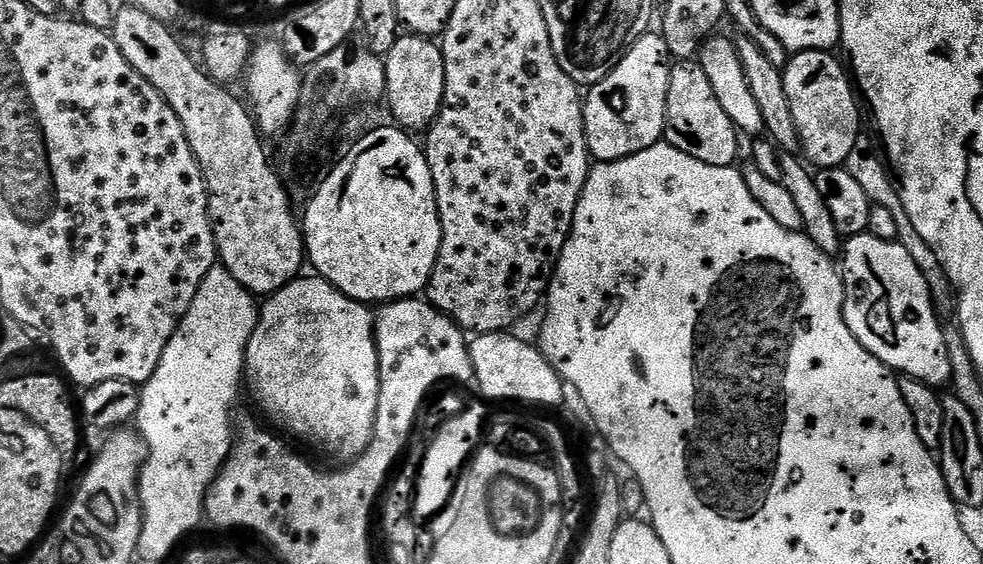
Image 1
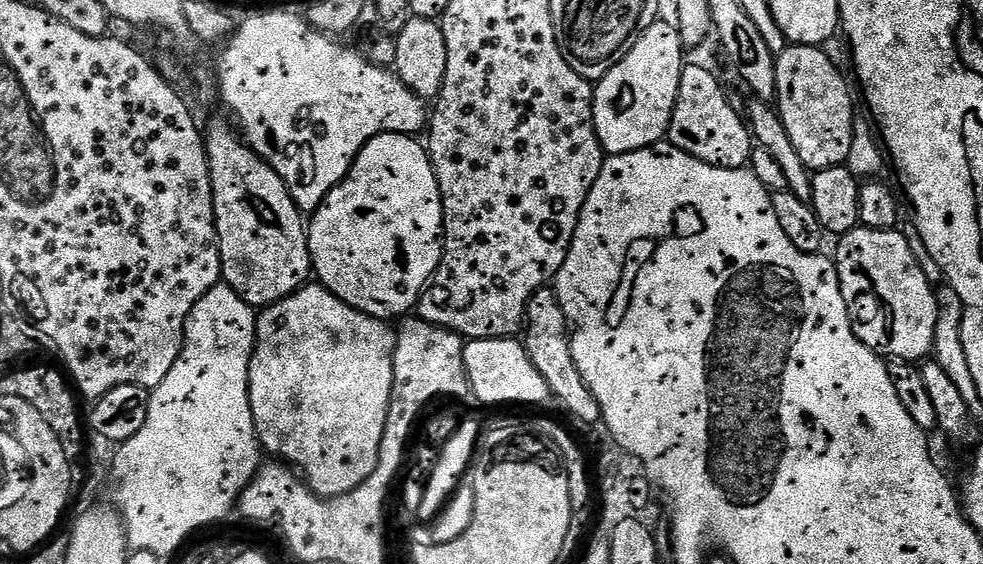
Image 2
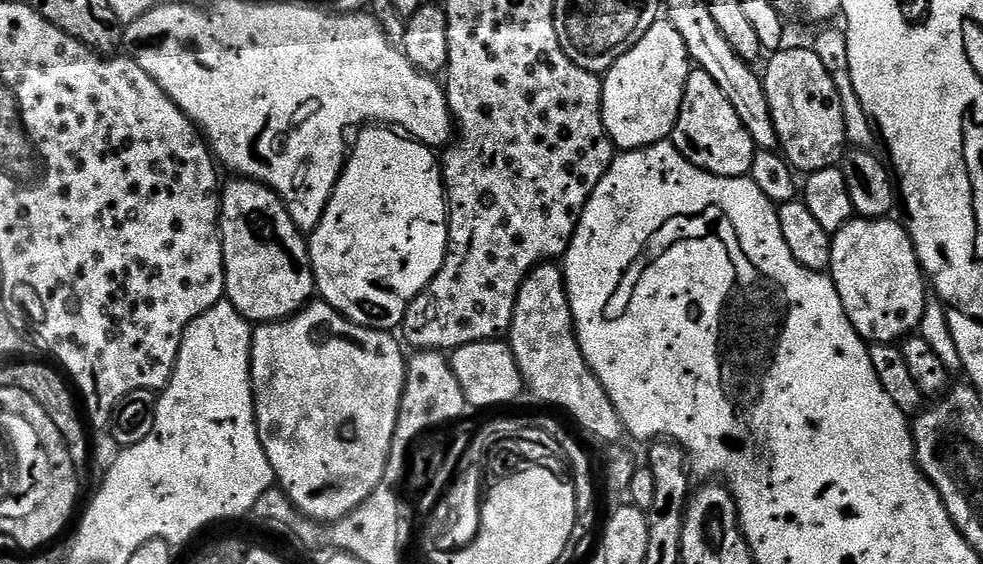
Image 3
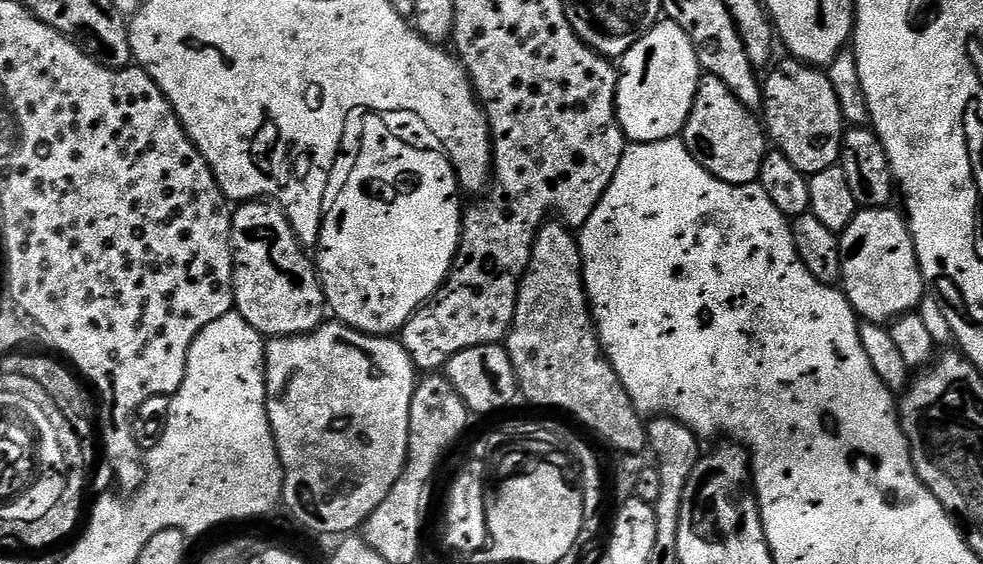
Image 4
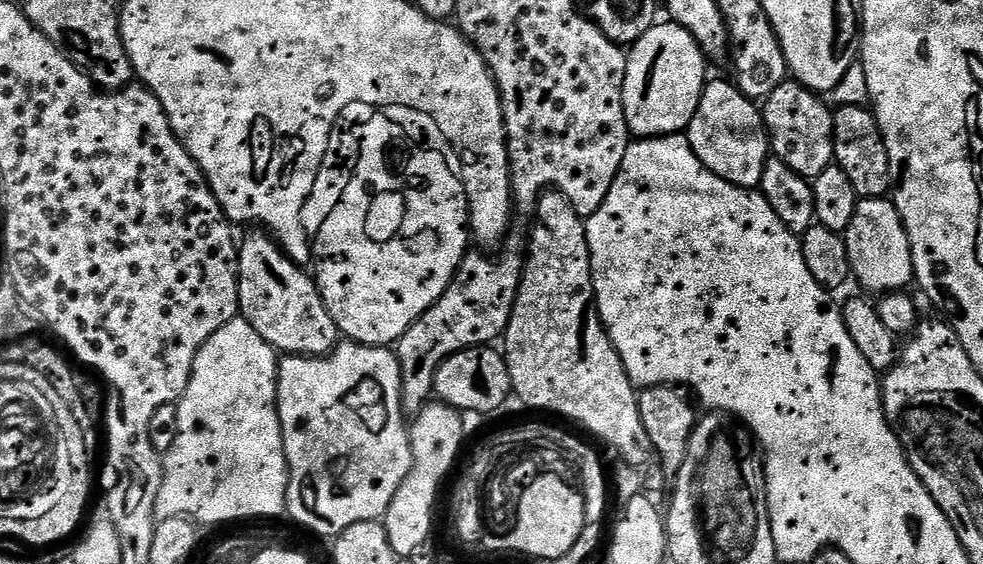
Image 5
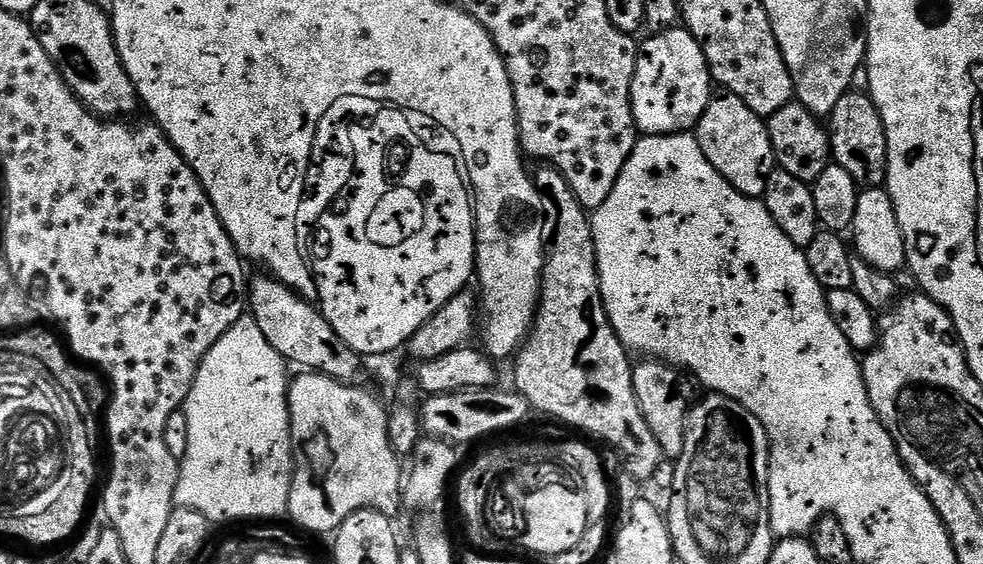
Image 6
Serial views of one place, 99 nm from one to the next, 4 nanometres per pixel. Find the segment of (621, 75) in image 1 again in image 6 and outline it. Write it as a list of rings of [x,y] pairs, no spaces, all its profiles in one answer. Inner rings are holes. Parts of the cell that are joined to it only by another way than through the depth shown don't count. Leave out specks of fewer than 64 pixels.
[[[680,26],[647,38],[636,57],[632,83],[632,113],[637,129],[646,136],[670,136],[695,129],[714,95],[714,81],[700,43]]]

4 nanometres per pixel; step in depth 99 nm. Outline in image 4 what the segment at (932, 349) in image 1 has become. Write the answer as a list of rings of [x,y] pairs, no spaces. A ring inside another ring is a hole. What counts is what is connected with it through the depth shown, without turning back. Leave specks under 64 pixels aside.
[[[895,207],[865,208],[857,211],[850,226],[840,236],[840,279],[842,291],[852,303],[861,321],[887,325],[904,315],[919,309],[921,300],[926,295],[924,276],[920,273],[920,263],[916,257],[916,247],[908,229],[905,217]]]

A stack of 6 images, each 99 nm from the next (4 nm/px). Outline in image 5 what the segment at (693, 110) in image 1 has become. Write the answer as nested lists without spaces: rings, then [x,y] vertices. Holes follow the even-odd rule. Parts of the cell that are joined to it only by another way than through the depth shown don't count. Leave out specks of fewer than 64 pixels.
[[[709,79],[705,83],[698,110],[694,110],[686,135],[706,170],[739,188],[759,189],[762,170],[770,158],[768,128],[757,101],[742,94],[731,79]]]

